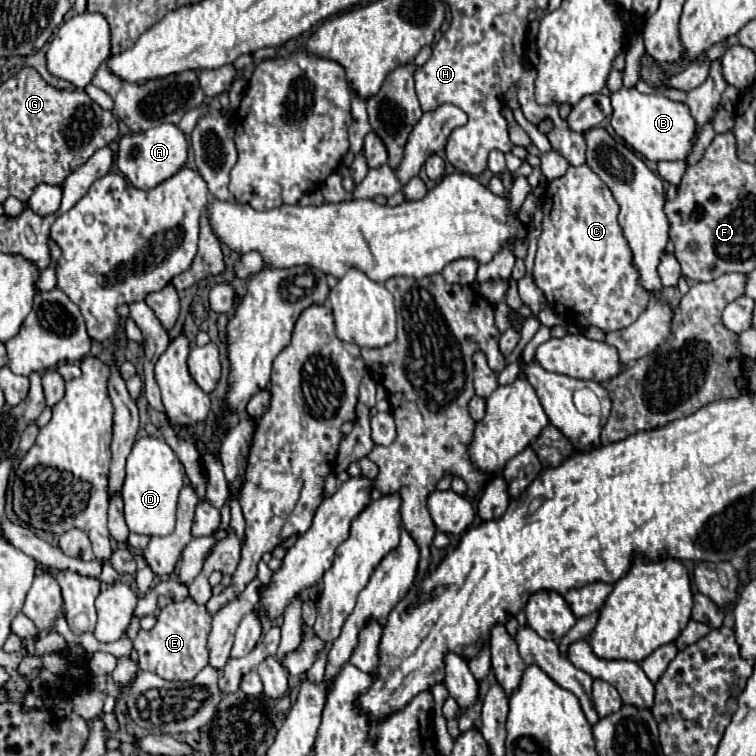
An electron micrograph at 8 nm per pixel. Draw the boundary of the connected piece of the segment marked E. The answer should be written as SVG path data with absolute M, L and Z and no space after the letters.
M191 598L185 602L167 604L159 614L157 624L147 632L141 630L133 640L133 648L139 656L139 668L165 680L193 680L207 666L205 642L209 636L209 626L211 616L207 614L205 606L195 604Z

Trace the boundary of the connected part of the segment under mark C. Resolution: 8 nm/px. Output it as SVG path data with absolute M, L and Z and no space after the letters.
M589 164L569 166L565 176L553 180L547 186L541 210L543 222L541 236L537 242L533 282L545 294L549 306L569 324L575 324L579 328L597 326L603 332L613 332L633 324L639 314L647 308L651 296L641 290L641 286L637 286L637 270L633 270L629 262L631 254L617 224L619 206L607 184L589 168Z

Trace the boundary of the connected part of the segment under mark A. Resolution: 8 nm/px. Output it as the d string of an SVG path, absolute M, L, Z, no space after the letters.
M161 124L141 134L129 134L121 138L117 146L115 164L135 188L149 190L159 182L171 178L187 162L187 150L189 150L189 144L185 140L185 134L179 128L175 124Z

